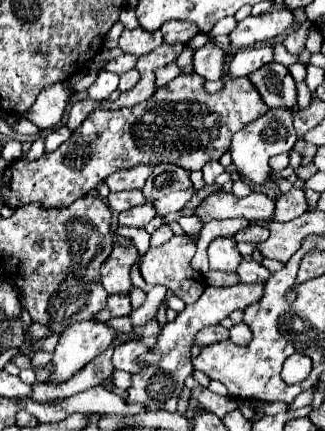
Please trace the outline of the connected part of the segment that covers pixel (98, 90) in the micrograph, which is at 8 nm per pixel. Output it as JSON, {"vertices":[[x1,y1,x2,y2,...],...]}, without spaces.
{"vertices":[[101,71,97,81,89,87,89,97,91,99,97,99,97,101,103,101,107,99,119,85,119,77,109,73,109,71]]}

